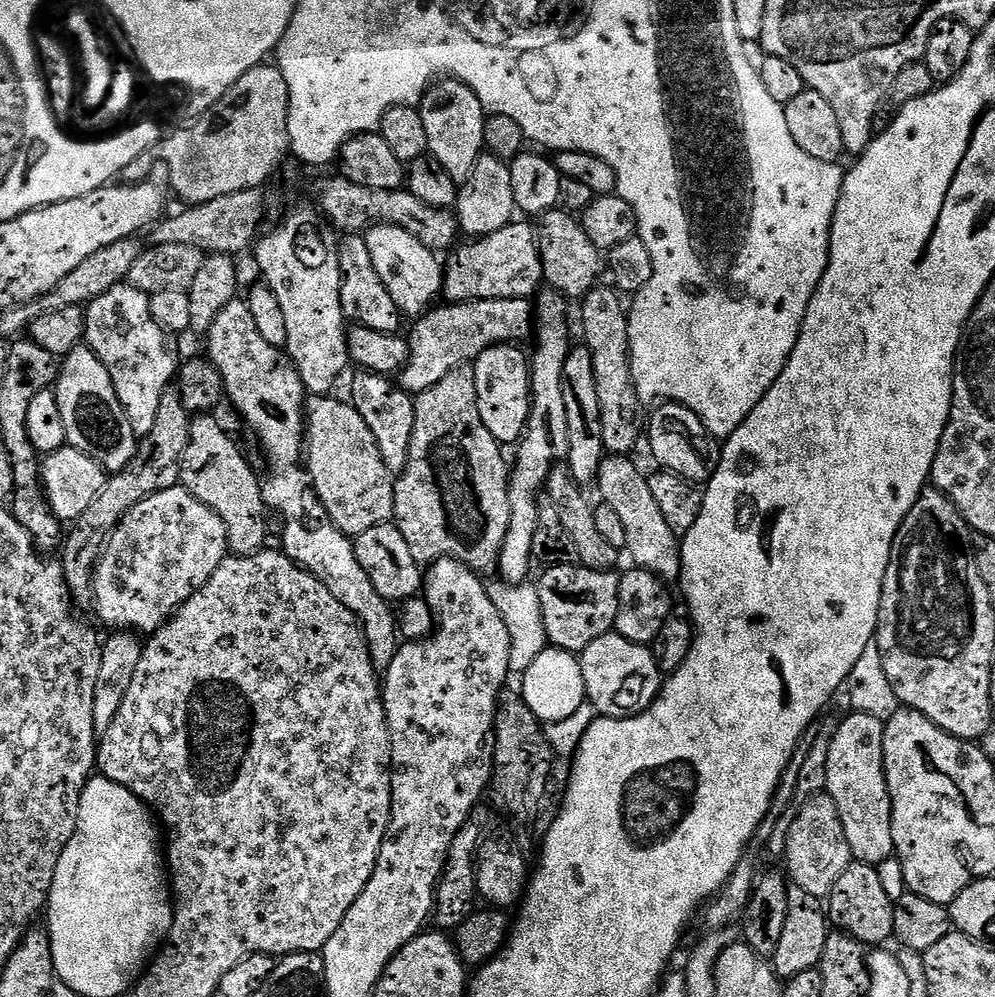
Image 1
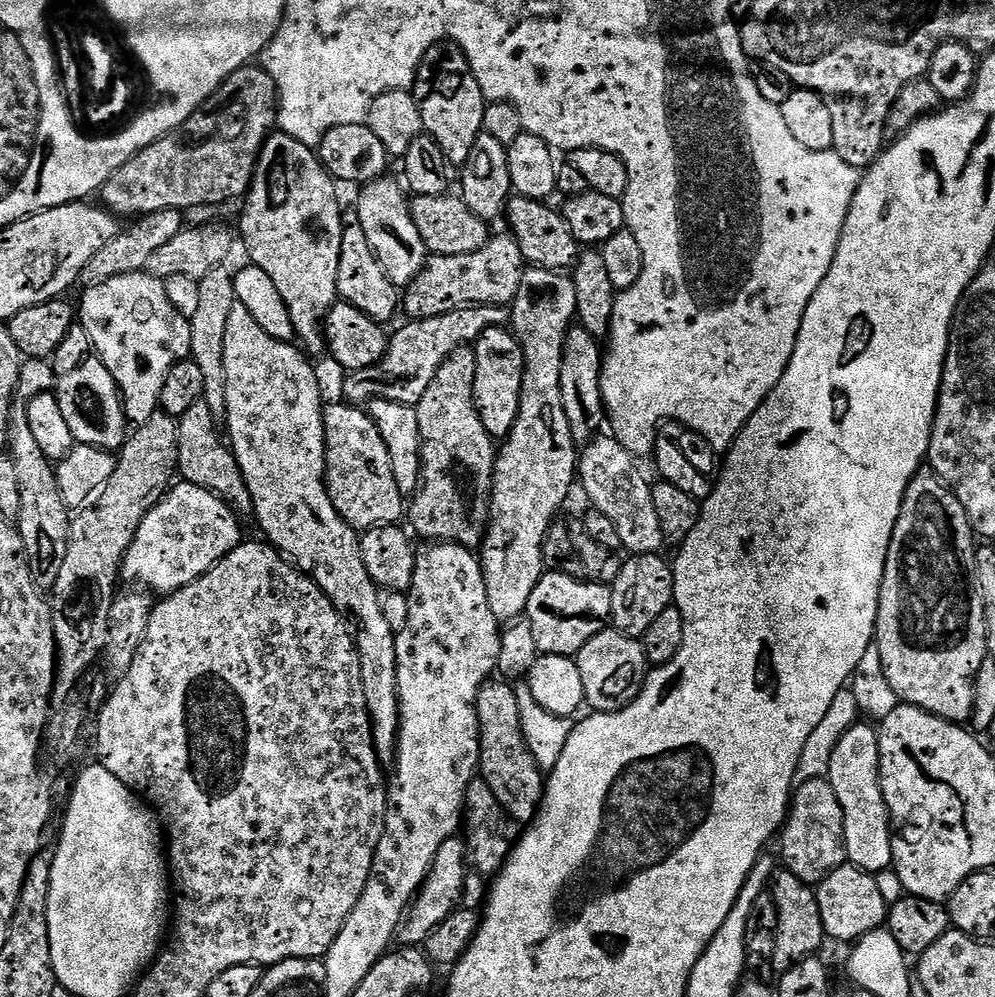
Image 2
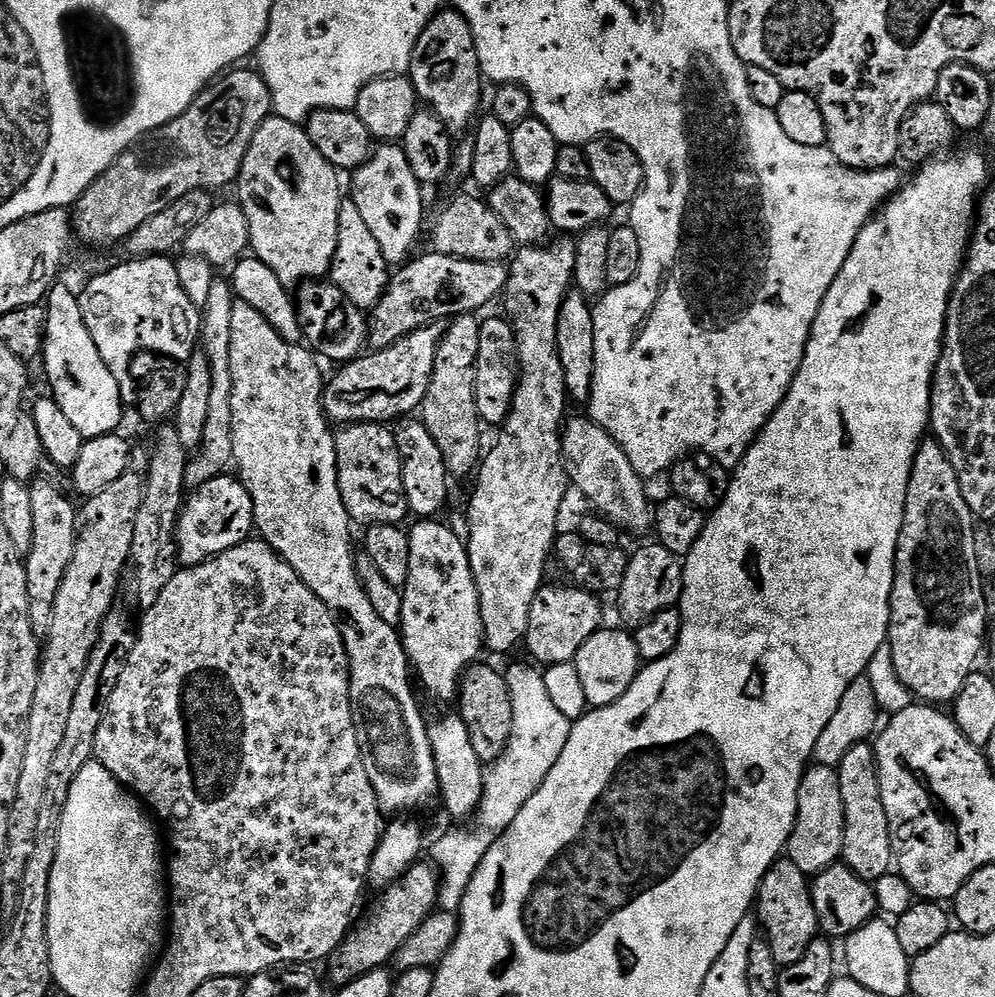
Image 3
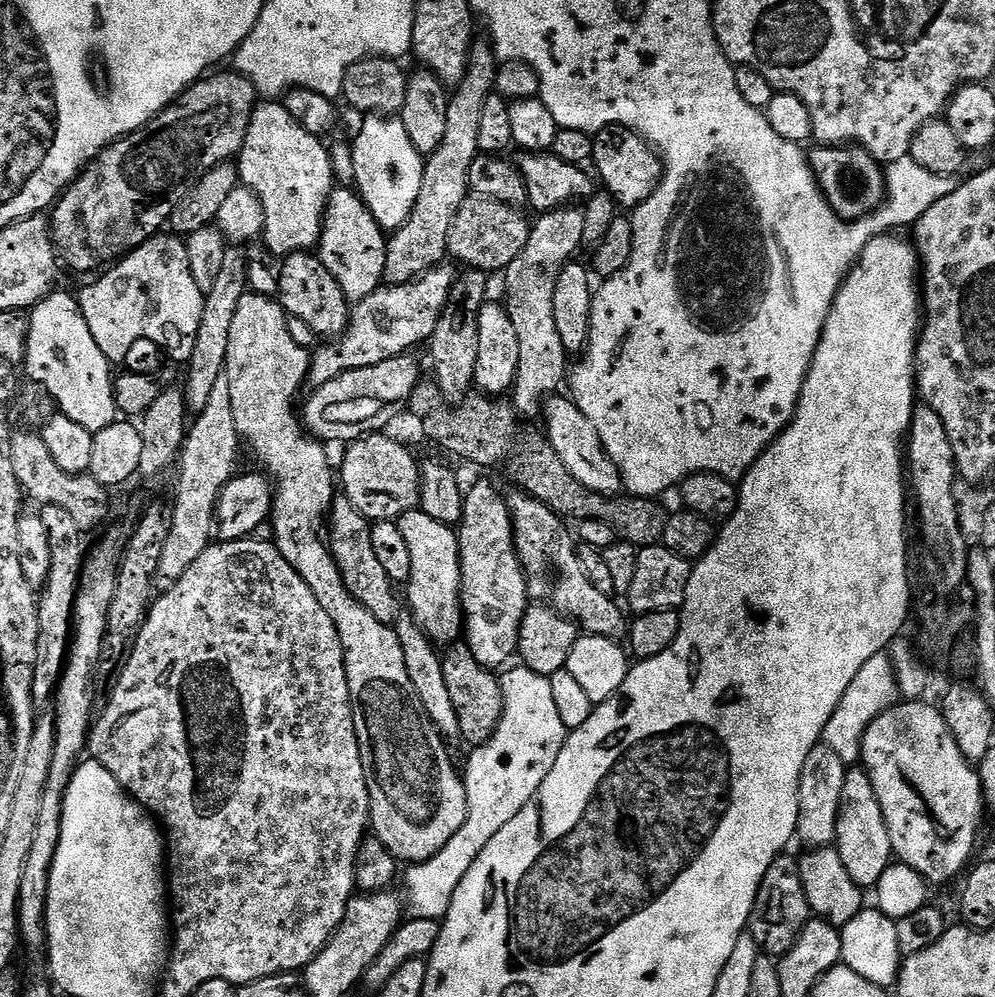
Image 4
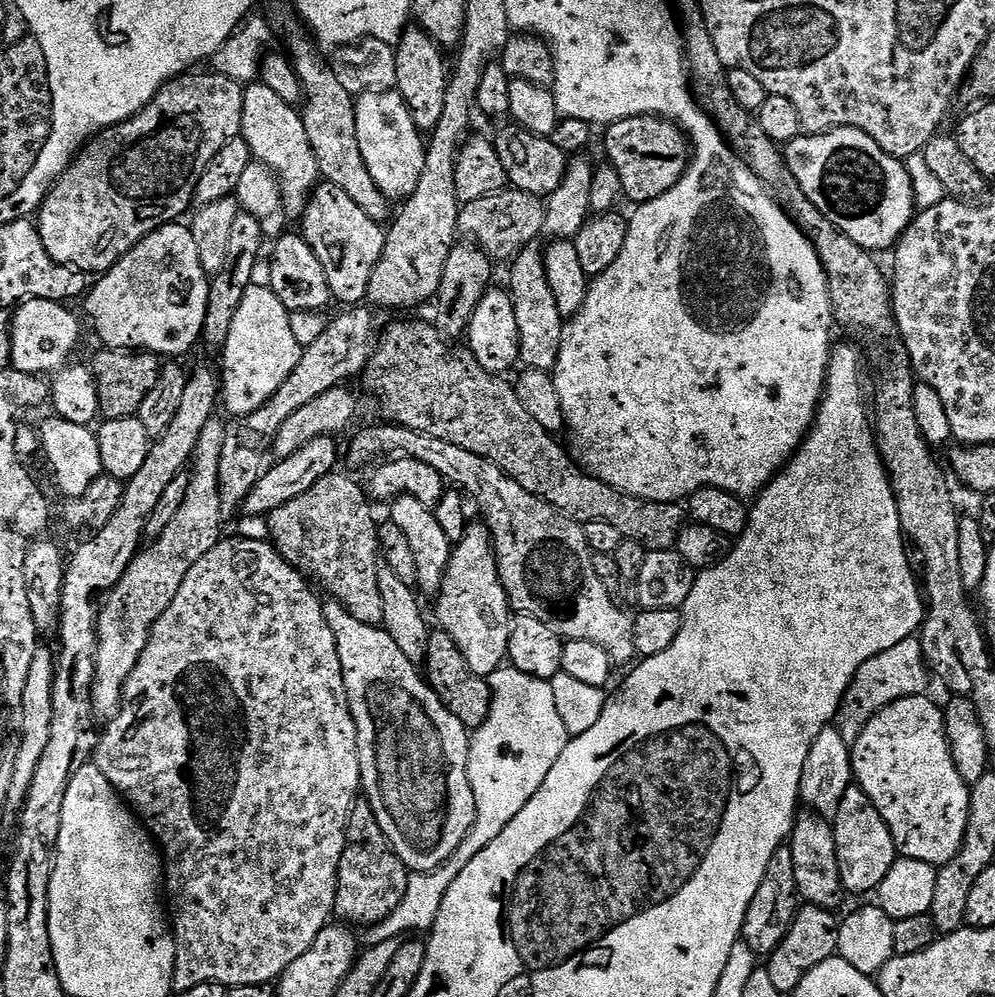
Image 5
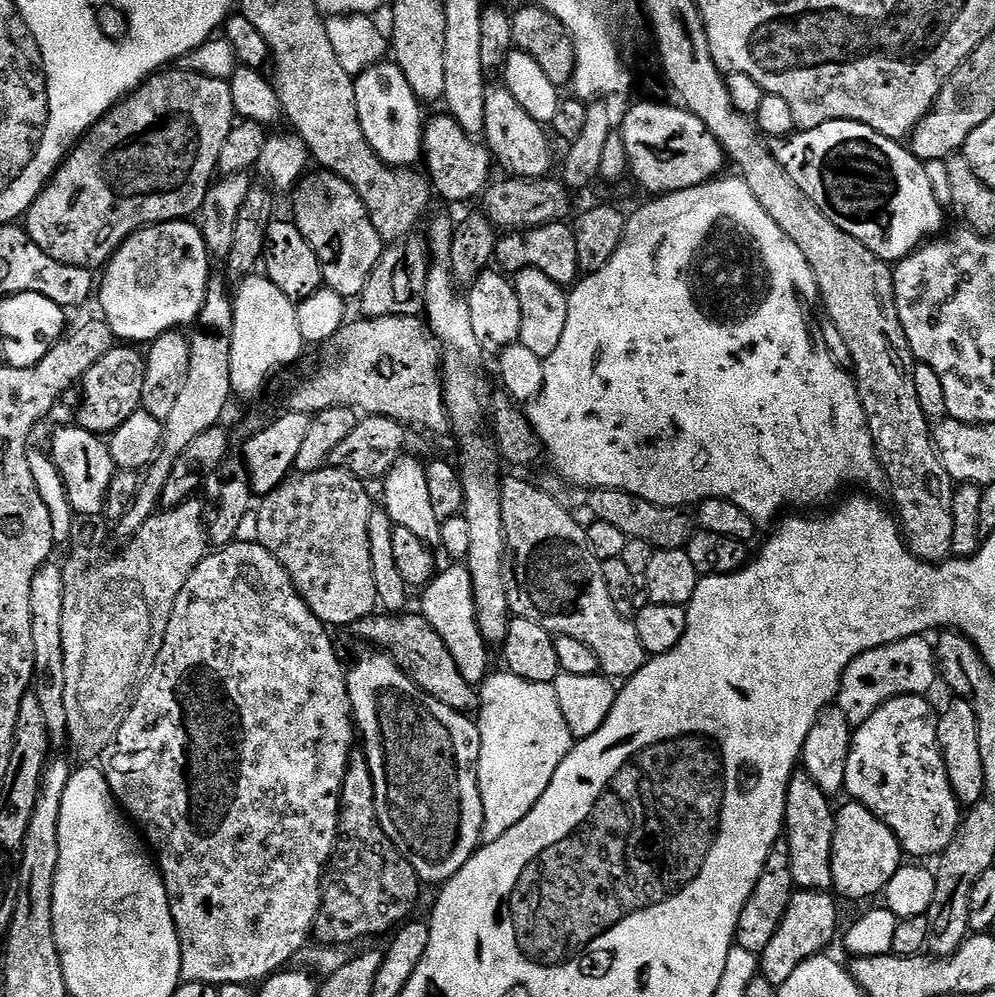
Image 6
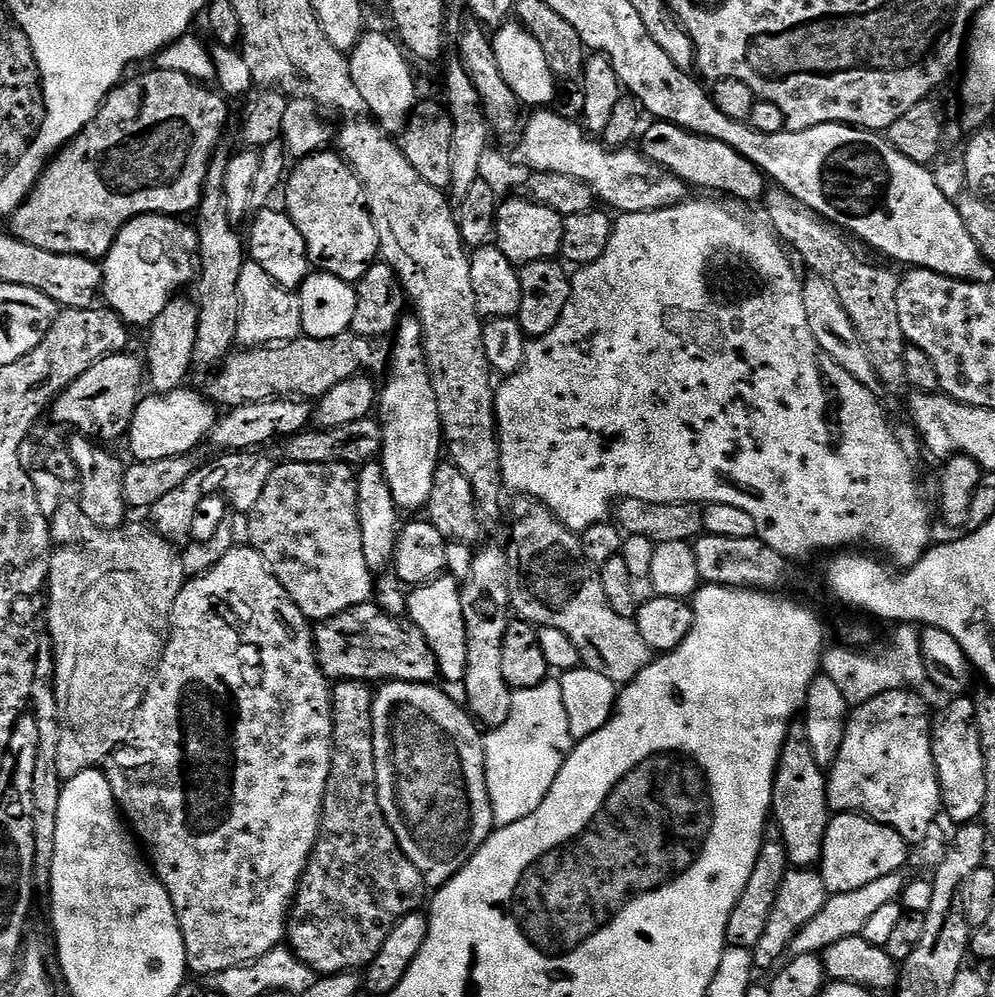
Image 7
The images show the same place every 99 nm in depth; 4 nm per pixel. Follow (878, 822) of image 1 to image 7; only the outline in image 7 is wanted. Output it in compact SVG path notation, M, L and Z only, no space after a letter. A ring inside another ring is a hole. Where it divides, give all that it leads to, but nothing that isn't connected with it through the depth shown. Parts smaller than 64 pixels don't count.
M842 812L828 821L818 871L831 895L850 894L850 890L859 890L877 878L901 871L908 860L908 852L908 843L890 826L874 822L858 812Z

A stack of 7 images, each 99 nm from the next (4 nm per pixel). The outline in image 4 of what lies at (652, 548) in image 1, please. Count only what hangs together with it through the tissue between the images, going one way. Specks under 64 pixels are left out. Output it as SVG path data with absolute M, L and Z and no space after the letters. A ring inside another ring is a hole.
M553 394L544 401L543 420L542 431L548 437L550 446L554 446L554 454L562 458L562 466L566 466L566 470L570 470L570 474L574 474L582 486L611 497L621 491L620 471L606 454L602 438L598 438L598 430L594 430L590 418L586 418L586 414L582 414L582 410L578 410L567 395Z

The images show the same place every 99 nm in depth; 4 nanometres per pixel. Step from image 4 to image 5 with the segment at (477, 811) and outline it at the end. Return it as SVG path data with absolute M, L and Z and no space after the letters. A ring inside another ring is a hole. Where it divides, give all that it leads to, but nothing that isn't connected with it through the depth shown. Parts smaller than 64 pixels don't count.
M511 666L498 669L495 674L487 677L487 681L492 687L490 714L482 727L471 733L468 745L468 777L470 778L470 790L474 790L474 802L476 803L474 826L466 834L466 838L462 838L462 846L458 846L458 850L454 850L454 854L450 854L450 858L446 862L442 862L442 866L429 872L412 872L409 875L406 898L402 898L402 902L398 902L398 910L394 910L386 918L382 918L382 922L367 925L359 933L358 940L364 948L378 946L378 942L400 940L409 934L427 933L438 918L438 910L442 910L446 890L450 890L450 886L454 886L454 878L458 878L458 874L462 874L462 870L466 870L466 866L470 866L470 862L474 862L474 858L478 858L480 851L486 846L490 846L490 842L494 842L494 838L498 838L498 834L502 834L502 830L506 830L506 826L510 826L510 822L514 818L518 818L518 810L522 810L522 806L526 806L526 802L530 802L530 798L534 798L534 794L538 794L542 782L546 782L546 774L550 774L550 770L554 770L554 762L558 762L562 750L566 750L570 737L558 714L558 709L556 709L554 690L549 681L539 680L530 674L522 674L517 668Z

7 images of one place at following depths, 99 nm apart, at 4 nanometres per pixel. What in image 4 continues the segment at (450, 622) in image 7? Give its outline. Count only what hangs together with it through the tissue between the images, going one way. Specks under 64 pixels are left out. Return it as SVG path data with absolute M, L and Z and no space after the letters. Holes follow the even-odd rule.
M476 484L467 489L458 535L460 607L464 610L462 636L482 667L500 670L511 656L517 655L522 618L530 606L530 597L524 568L516 553L512 513L508 511L507 499L500 497L494 485Z

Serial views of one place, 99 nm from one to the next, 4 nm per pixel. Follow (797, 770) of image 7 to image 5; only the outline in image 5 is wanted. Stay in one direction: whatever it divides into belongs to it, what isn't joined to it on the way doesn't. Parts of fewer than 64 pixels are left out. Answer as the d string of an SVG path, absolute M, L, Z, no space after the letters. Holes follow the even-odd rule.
M801 811L792 826L790 847L794 854L794 882L799 899L804 904L839 909L839 904L846 899L846 893L842 874L838 870L838 850L832 824L813 811Z

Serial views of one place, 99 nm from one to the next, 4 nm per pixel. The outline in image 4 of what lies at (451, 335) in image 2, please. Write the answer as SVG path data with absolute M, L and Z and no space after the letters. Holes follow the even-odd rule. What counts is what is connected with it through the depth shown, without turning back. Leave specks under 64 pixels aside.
M405 354L398 358L390 358L386 362L378 362L378 366L362 366L362 370L350 370L346 374L338 374L334 382L326 382L326 386L315 389L312 397L302 404L302 423L311 435L321 442L328 440L344 440L351 442L369 434L380 434L391 420L400 416L400 411L407 409L412 402L412 395L417 384L421 383L420 364L415 355Z

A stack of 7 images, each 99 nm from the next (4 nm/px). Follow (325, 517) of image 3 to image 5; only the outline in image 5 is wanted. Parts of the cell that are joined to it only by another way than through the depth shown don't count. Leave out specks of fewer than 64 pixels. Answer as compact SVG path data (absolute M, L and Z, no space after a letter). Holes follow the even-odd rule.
M253 283L246 290L238 311L234 313L230 338L226 338L226 346L222 350L222 408L232 418L261 408L274 390L278 390L278 386L290 378L294 366L298 366L300 361L302 349L290 326L292 313L282 306L282 302L278 302L278 294L274 294L271 287L261 284ZM331 598L325 599L323 606L326 622L330 626L330 630L334 630L334 642L338 646L338 658L342 662L342 678L348 691L354 726L358 730L358 758L360 759L360 783L363 795L374 810L374 814L378 818L378 826L382 826L382 834L386 834L388 844L392 847L396 857L412 872L434 870L438 866L442 866L442 862L446 862L450 858L450 854L454 854L454 850L458 850L458 846L462 846L462 838L466 838L466 834L470 832L476 821L474 790L470 790L470 778L468 777L469 729L465 728L462 722L458 722L454 713L440 701L440 695L428 685L421 669L412 664L410 658L406 658L406 654L402 654L402 650L398 650L394 638L390 638L390 634L385 632L383 627L358 622L358 618L354 618L354 614L350 614L348 608Z

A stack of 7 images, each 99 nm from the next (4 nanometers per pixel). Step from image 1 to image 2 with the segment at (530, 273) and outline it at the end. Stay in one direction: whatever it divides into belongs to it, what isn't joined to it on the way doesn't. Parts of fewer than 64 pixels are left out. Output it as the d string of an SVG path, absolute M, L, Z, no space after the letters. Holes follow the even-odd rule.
M510 234L493 235L474 254L429 255L422 269L402 292L402 312L408 320L425 320L450 314L473 304L511 305L522 286L526 261L518 242Z

